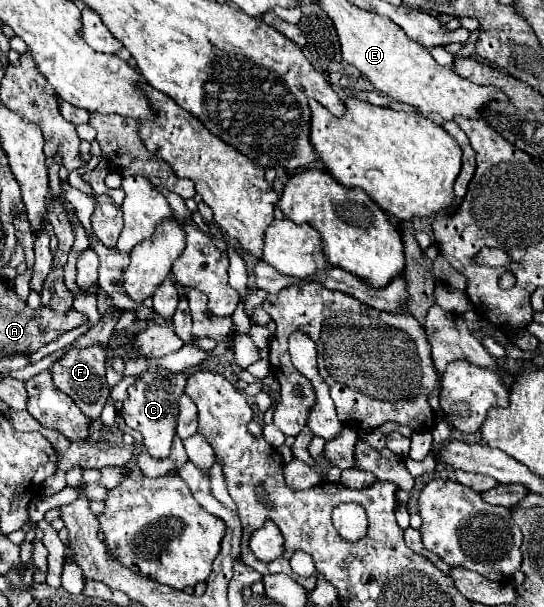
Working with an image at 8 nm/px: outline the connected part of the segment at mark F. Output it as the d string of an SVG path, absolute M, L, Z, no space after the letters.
M93 344L93 346L87 346L87 348L71 346L63 354L63 358L59 358L57 362L53 362L49 366L49 372L53 376L55 386L61 392L65 392L67 396L71 396L73 402L91 420L95 420L95 418L101 416L101 410L107 404L107 400L109 400L109 386L107 386L107 380L105 380L105 350L107 348L101 346L101 344Z

